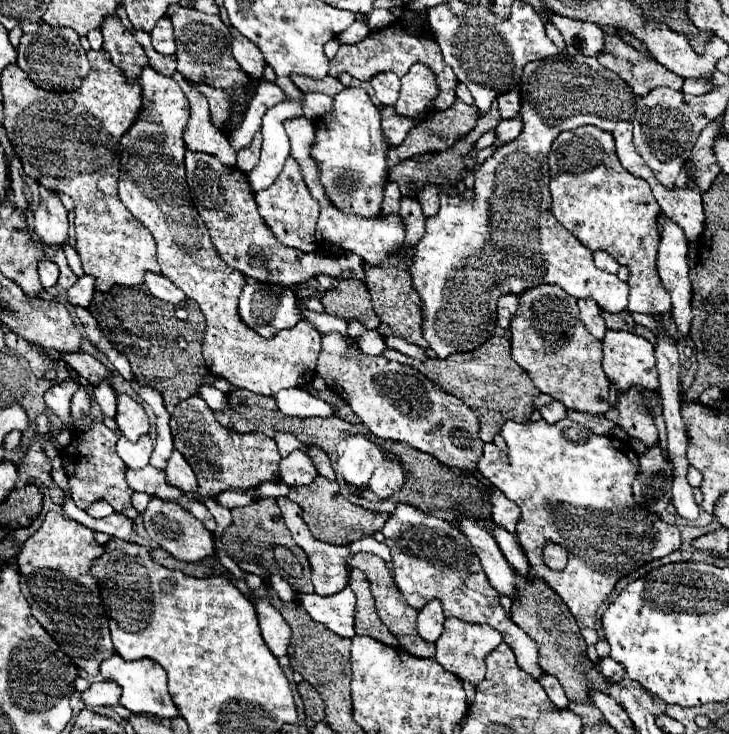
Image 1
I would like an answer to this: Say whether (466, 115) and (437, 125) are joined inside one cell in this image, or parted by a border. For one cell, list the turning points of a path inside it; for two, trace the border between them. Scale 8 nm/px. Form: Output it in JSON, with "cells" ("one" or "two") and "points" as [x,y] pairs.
{"cells":"one","points":[[451,131]]}

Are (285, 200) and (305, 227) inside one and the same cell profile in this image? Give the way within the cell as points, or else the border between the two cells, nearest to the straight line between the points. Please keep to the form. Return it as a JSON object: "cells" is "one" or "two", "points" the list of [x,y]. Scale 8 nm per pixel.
{"cells":"one","points":[[303,212]]}

